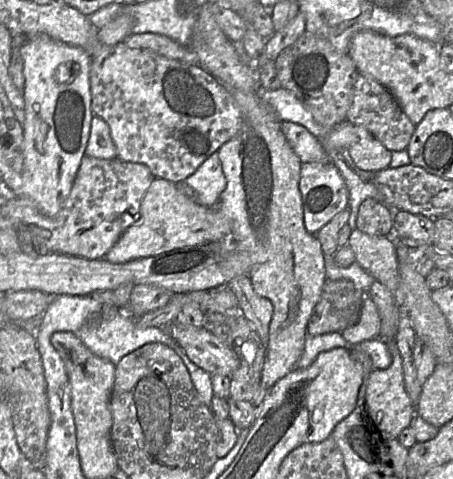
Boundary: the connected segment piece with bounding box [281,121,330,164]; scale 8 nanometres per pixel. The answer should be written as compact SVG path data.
M281 121L281 131L302 164L330 161L322 141L302 125Z

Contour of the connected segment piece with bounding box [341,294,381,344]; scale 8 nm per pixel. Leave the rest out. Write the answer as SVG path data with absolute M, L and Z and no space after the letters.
M369 294L365 295L358 322L345 329L341 334L351 344L378 338L380 334L381 321L377 307Z

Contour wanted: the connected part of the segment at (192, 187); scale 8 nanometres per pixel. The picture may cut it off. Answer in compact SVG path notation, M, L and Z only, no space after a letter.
M218 151L209 156L195 173L184 181L184 185L191 191L199 205L215 207L226 188L226 178Z

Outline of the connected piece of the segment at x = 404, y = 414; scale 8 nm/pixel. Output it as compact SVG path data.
M395 339L386 340L386 345L393 360L388 368L371 371L366 391L366 406L372 422L384 435L398 437L411 425L416 415L416 408L405 388L403 361Z

